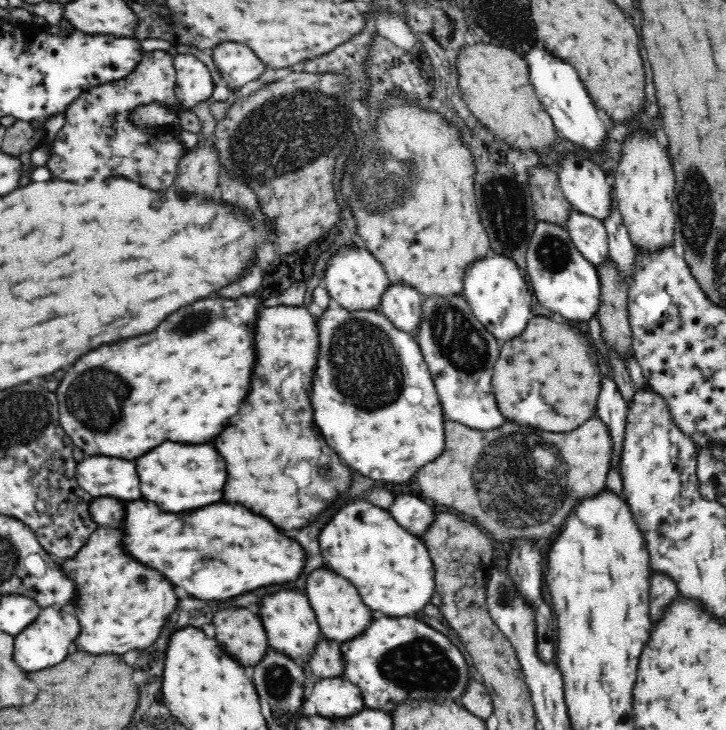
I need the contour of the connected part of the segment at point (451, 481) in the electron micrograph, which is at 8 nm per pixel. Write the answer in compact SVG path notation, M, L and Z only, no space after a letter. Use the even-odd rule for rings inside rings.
M597 415L592 416L576 430L552 434L508 421L494 430L480 431L463 424L445 420L444 456L420 468L416 475L423 498L430 498L440 506L454 510L467 518L494 542L525 540L538 542L560 531L568 514L580 504L605 490L606 476L611 466L611 440L607 428Z

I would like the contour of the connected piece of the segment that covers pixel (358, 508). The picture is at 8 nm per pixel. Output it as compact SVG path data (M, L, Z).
M358 500L340 509L324 528L320 536L320 546L324 550L324 560L330 570L348 578L360 592L366 606L382 610L386 616L402 618L402 616L416 616L422 612L432 596L436 594L434 583L434 563L425 543L411 534L408 534L390 514L389 511L380 509L368 500Z

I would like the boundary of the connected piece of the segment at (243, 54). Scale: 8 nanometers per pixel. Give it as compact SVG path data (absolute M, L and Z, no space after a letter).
M226 41L213 48L213 62L230 91L258 78L266 64L245 44Z

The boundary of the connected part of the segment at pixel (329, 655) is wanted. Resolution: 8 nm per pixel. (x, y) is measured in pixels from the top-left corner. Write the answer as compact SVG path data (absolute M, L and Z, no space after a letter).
M322 640L314 652L314 658L308 662L310 670L324 678L344 678L344 656L338 642Z

